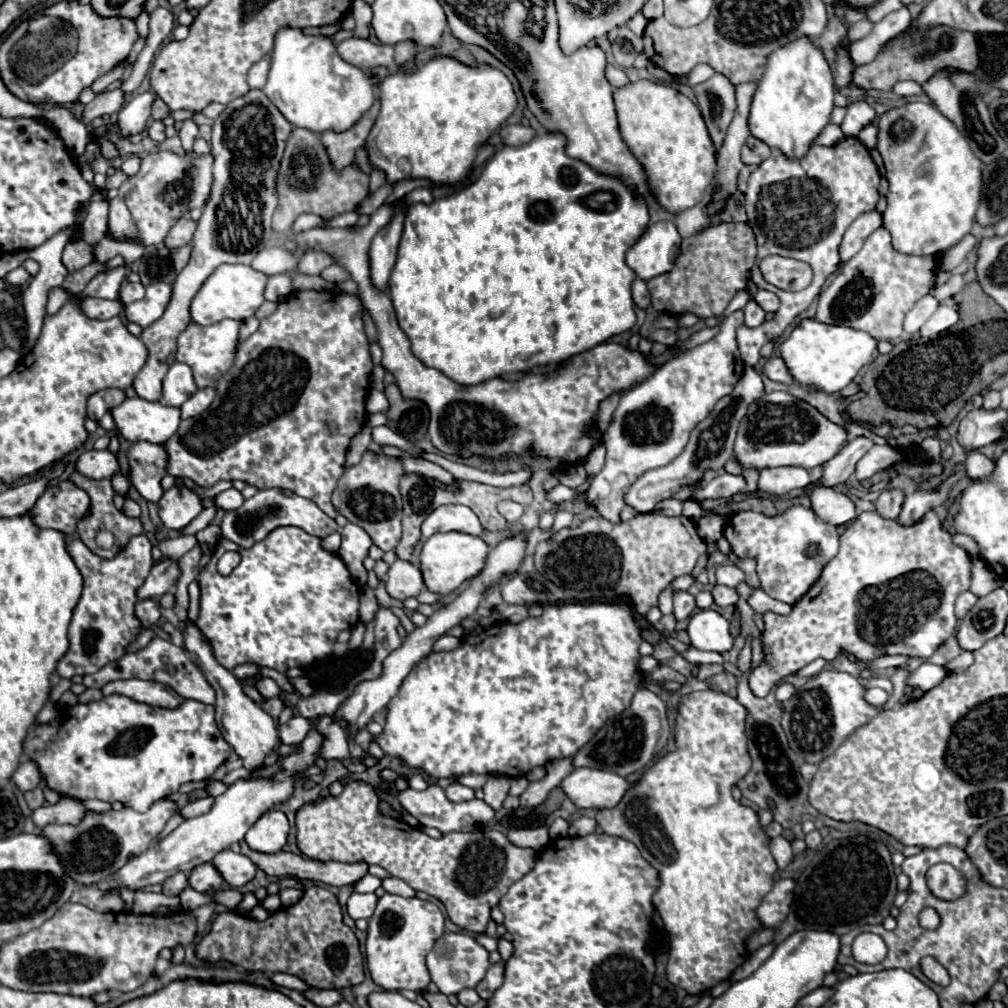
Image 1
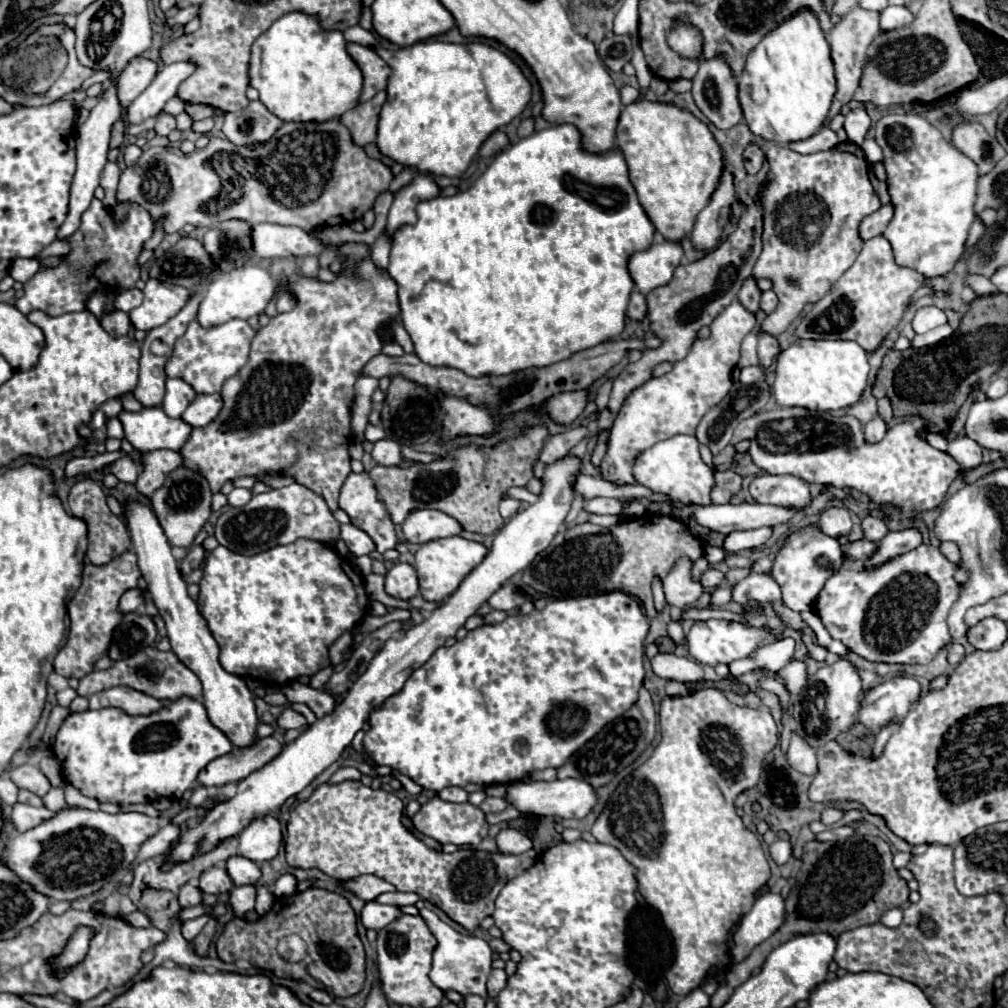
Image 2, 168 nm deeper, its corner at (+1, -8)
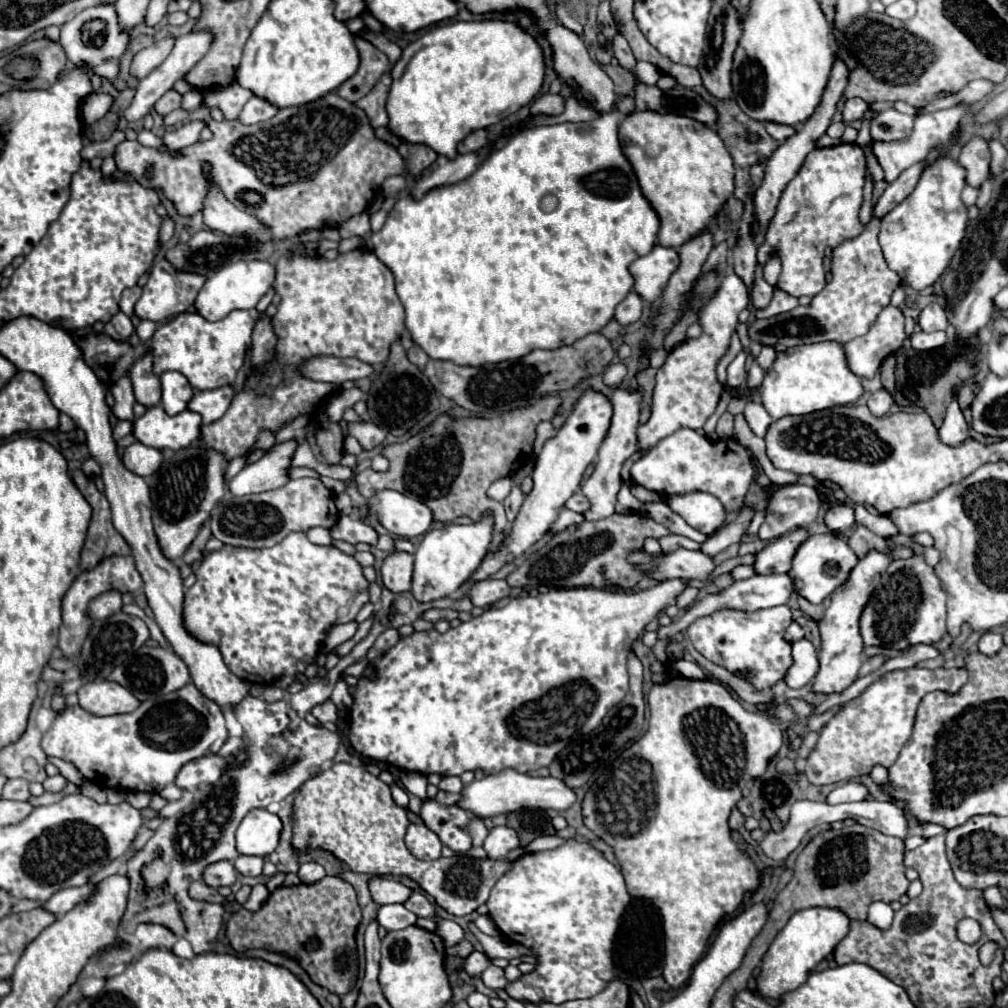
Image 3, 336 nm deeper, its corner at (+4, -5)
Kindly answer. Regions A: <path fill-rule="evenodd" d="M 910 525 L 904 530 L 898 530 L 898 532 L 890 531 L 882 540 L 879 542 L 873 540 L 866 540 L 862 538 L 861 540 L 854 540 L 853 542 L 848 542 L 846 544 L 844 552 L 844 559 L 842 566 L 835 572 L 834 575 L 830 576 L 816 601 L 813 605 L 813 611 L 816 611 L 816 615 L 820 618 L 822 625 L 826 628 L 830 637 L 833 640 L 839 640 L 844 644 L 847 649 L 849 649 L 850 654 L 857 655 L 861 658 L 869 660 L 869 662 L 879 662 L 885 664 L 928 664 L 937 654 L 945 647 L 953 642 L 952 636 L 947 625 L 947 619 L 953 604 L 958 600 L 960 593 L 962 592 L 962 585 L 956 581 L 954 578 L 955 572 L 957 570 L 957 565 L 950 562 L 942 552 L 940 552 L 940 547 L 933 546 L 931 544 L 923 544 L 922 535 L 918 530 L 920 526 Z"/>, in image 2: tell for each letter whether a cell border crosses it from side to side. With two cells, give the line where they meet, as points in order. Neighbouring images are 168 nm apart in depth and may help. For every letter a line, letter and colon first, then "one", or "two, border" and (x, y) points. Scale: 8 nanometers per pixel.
A: two, border (879, 542), (879, 546), (866, 563), (870, 567), (894, 555), (904, 553), (922, 543)

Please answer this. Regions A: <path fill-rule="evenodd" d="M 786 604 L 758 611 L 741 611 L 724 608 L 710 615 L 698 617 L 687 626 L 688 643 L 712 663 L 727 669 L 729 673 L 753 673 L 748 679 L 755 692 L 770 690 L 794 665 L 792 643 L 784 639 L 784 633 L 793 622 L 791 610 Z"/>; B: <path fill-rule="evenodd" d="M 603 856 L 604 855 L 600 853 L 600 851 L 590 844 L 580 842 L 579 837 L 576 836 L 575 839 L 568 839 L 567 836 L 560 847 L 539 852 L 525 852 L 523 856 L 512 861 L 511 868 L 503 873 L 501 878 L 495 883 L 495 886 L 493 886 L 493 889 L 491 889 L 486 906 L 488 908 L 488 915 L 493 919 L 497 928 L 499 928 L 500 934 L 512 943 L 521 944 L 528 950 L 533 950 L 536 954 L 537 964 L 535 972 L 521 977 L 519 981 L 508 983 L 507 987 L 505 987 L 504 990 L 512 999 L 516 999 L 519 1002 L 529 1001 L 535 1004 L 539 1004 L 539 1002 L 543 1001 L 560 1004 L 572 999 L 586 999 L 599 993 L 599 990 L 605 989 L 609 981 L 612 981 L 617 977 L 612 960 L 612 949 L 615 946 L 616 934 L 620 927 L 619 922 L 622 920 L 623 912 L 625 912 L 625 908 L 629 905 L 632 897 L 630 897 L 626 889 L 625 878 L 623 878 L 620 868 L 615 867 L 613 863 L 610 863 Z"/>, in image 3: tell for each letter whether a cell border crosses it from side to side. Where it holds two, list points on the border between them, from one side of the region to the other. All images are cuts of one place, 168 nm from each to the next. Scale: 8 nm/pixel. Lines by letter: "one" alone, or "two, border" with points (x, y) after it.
A: one
B: one

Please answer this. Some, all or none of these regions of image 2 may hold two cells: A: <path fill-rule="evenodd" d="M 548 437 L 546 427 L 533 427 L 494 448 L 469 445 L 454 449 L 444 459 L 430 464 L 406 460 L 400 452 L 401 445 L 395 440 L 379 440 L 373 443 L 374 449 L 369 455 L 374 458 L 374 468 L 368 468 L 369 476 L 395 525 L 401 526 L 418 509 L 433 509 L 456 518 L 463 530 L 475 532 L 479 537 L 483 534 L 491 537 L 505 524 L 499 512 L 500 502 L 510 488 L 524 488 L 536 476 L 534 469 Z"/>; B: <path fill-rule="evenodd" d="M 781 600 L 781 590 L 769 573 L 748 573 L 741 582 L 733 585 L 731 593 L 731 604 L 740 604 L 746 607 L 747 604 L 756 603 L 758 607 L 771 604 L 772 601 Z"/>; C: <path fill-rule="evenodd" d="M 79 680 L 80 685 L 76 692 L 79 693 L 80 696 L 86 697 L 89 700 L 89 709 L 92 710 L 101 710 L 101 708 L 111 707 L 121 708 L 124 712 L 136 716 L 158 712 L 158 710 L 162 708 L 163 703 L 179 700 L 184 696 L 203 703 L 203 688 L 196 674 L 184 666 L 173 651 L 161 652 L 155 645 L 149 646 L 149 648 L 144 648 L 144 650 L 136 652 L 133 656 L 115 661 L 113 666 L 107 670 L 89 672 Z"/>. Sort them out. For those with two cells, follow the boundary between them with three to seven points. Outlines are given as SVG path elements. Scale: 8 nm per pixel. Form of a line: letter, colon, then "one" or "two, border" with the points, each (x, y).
A: two, border (415, 463), (409, 467), (388, 467), (386, 465), (374, 464)
B: one
C: two, border (87, 698), (102, 689), (126, 685), (153, 695), (163, 702)

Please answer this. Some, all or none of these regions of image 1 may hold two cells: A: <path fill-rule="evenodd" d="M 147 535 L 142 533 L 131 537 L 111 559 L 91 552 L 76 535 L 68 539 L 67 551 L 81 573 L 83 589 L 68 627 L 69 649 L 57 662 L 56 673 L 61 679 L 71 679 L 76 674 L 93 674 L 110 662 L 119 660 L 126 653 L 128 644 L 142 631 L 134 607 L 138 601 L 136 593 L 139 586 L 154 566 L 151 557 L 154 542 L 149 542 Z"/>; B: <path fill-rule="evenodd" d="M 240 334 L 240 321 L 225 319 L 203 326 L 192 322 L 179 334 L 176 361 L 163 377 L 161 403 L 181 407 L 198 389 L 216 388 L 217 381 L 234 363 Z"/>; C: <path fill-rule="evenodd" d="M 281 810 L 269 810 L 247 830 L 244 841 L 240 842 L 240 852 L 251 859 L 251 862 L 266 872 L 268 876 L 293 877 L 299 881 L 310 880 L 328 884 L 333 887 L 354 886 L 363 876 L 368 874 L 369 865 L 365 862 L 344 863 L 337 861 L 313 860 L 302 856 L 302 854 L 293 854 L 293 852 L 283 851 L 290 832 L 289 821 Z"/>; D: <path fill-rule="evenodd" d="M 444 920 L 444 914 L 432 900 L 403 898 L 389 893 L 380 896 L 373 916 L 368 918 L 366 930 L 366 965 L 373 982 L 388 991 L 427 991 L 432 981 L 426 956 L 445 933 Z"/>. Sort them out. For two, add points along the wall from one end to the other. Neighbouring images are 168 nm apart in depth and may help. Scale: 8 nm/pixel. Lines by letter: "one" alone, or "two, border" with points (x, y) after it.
A: one
B: two, border (175, 361), (185, 363), (190, 368), (192, 378), (198, 388)
C: two, border (244, 840), (252, 849), (257, 851), (272, 853), (281, 850)
D: one

